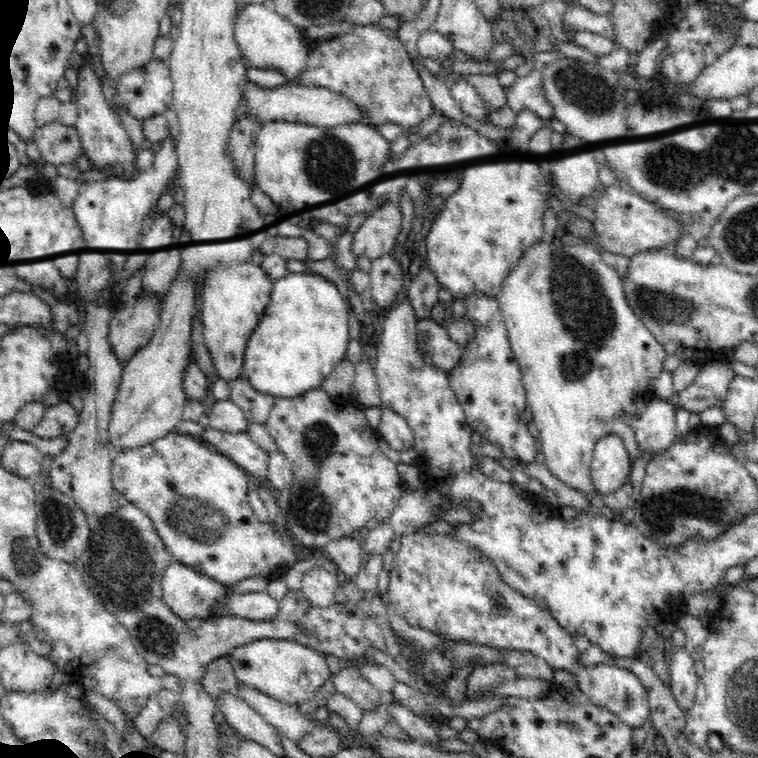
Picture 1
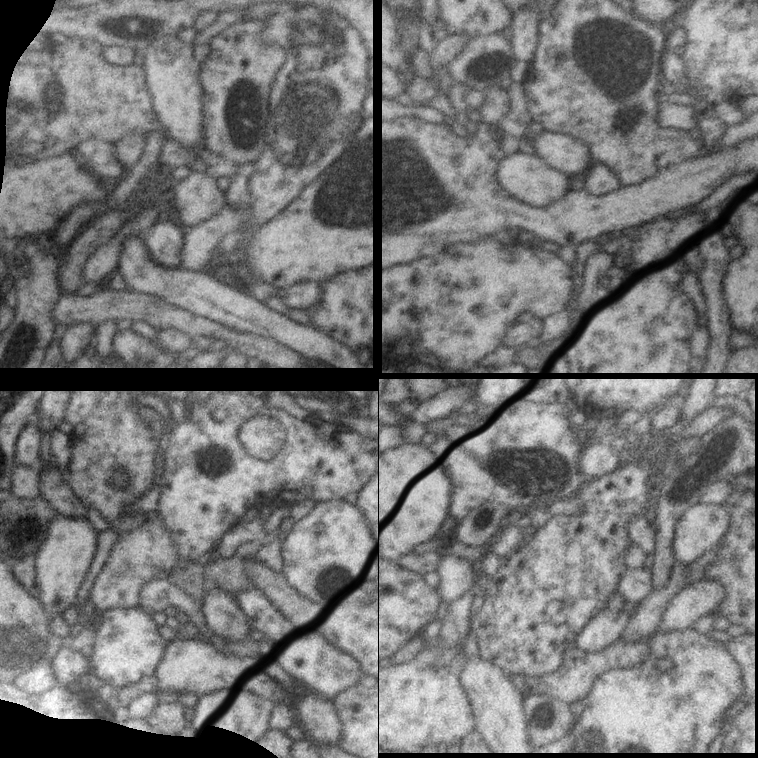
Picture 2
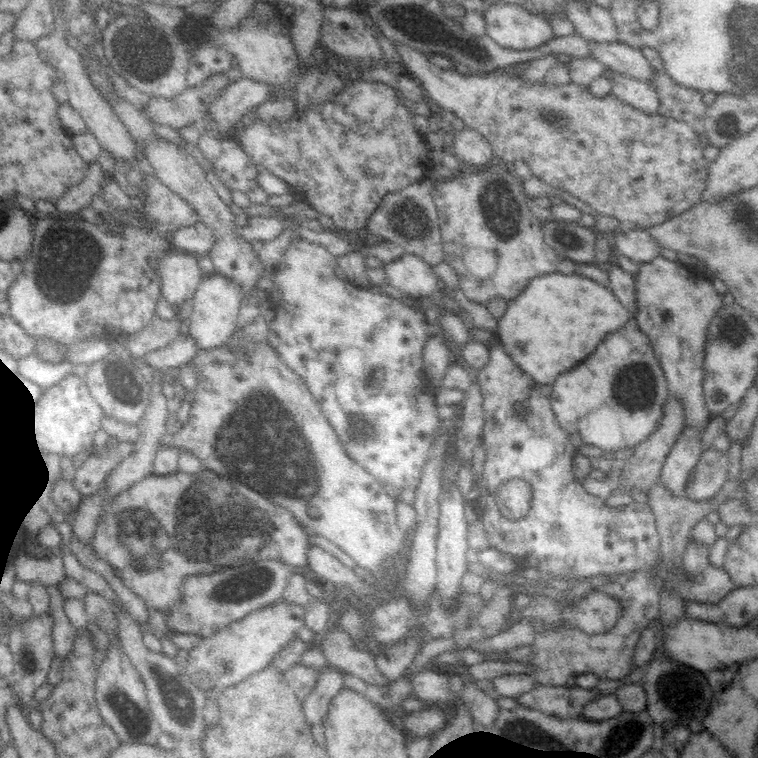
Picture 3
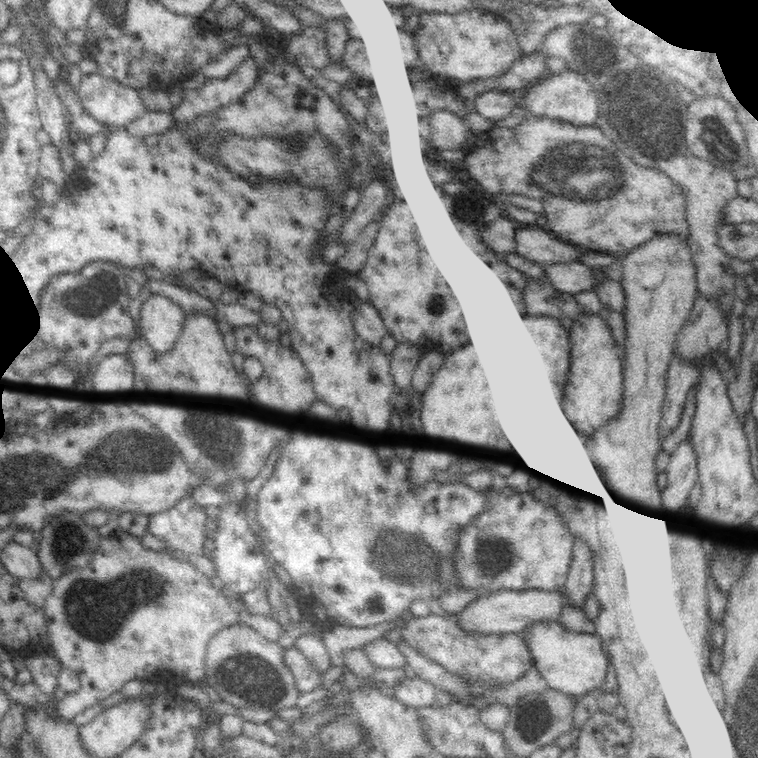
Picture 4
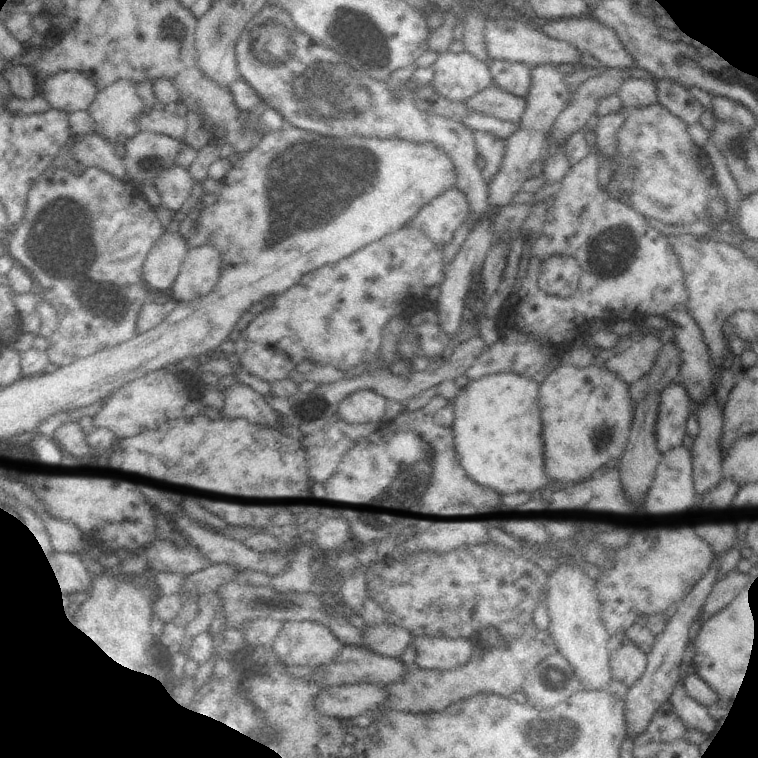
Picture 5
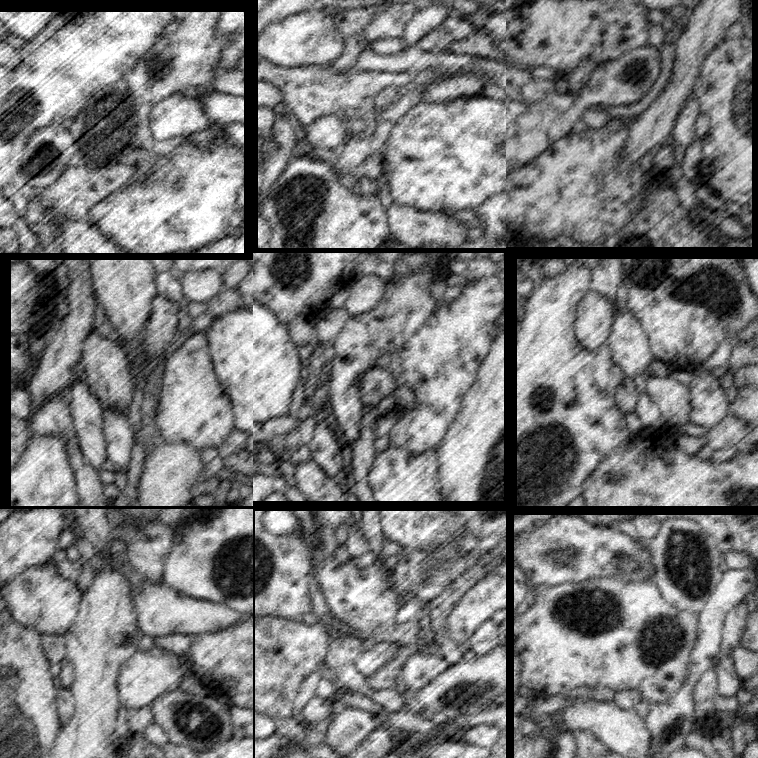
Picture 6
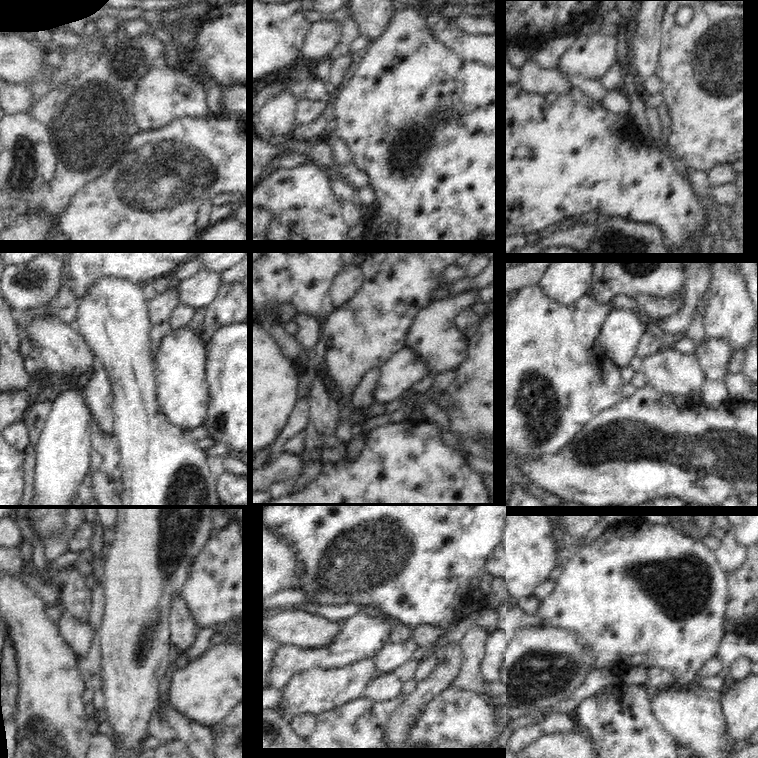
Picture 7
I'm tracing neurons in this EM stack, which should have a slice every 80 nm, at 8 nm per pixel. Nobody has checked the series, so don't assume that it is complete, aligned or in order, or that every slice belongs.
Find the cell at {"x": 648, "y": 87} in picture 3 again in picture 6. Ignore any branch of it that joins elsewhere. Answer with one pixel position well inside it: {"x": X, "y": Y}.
{"x": 175, "y": 116}

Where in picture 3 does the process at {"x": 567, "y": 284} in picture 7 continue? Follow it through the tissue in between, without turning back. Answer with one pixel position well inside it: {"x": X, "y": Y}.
{"x": 216, "y": 304}

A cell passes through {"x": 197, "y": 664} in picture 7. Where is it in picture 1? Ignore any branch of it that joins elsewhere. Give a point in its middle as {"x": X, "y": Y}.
{"x": 267, "y": 40}

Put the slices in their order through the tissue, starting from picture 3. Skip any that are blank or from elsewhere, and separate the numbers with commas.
3, 2, 5, 6, 1, 4, 7

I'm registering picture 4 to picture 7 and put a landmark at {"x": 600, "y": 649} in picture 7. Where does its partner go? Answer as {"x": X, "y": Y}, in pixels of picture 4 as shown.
{"x": 178, "y": 656}

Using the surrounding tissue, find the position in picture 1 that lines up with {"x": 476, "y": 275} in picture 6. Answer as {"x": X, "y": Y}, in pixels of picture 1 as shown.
{"x": 502, "y": 469}

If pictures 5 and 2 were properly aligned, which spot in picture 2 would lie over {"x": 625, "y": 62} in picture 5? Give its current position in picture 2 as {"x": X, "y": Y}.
{"x": 68, "y": 301}

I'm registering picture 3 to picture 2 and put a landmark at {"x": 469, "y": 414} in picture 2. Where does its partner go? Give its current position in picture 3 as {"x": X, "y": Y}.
{"x": 451, "y": 295}

